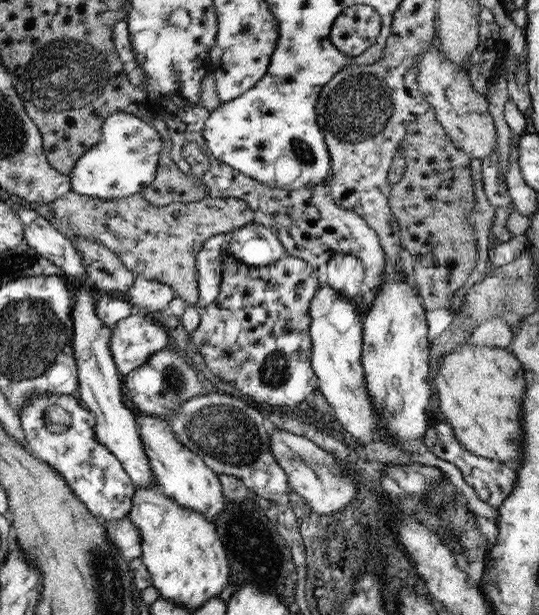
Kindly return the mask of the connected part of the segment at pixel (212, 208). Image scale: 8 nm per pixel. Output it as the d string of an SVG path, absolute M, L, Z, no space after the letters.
M71 190L52 205L54 219L50 223L68 238L94 239L108 247L132 272L148 280L169 285L186 305L198 302L198 252L210 237L228 233L254 219L253 210L236 198L208 196L190 203L152 205L142 195L103 200Z

